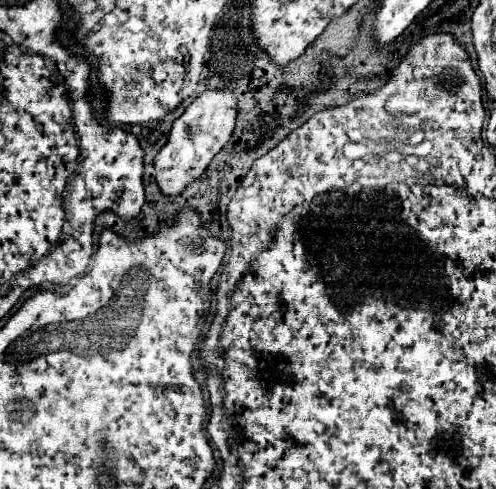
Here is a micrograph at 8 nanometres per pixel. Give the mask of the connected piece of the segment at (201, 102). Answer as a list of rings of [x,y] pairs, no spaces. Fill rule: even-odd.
[[[207,90],[173,122],[167,144],[155,158],[155,180],[165,196],[179,196],[209,166],[213,156],[229,142],[237,116],[237,98],[231,90]]]

